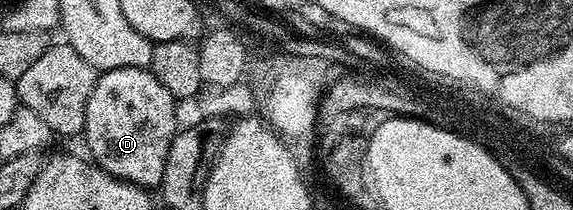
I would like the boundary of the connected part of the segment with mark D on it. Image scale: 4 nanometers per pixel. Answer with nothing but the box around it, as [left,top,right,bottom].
[84,69,180,187]

